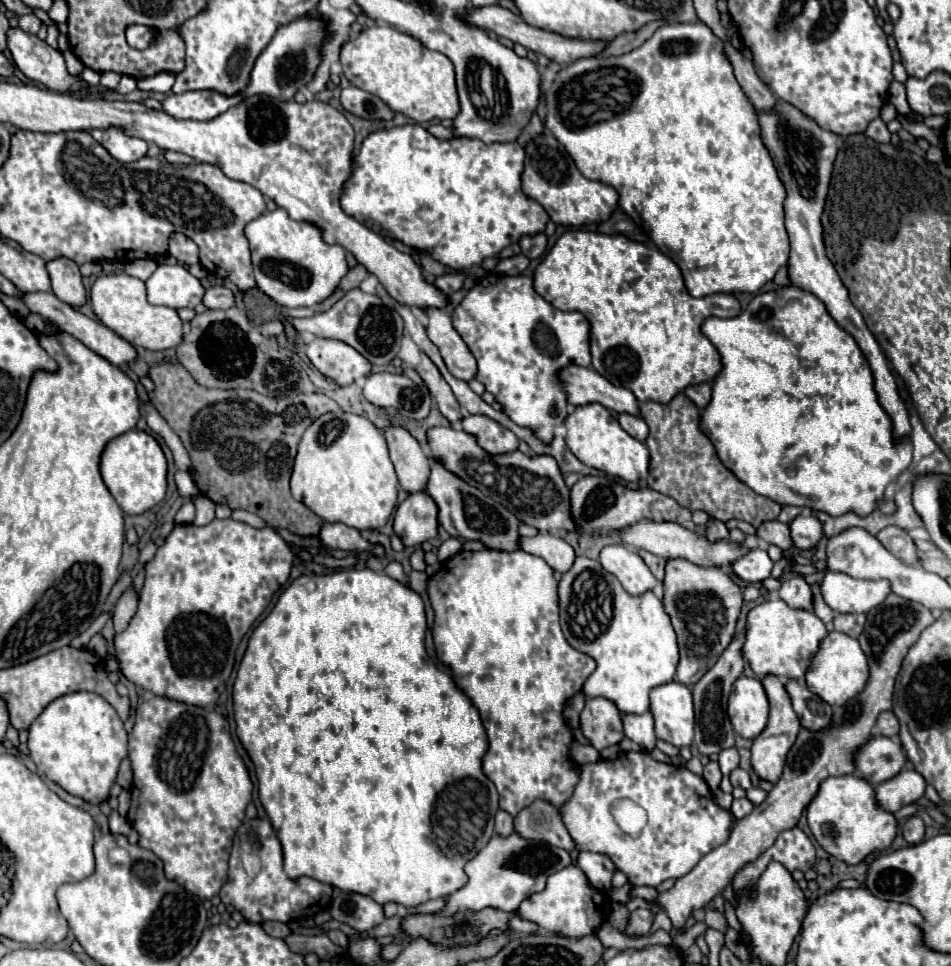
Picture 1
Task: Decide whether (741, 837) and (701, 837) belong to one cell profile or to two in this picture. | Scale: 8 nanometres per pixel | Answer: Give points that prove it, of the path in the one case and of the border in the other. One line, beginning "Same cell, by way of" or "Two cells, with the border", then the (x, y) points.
Two cells, with the border (676, 878), (688, 874), (706, 854), (727, 842), (732, 829)

